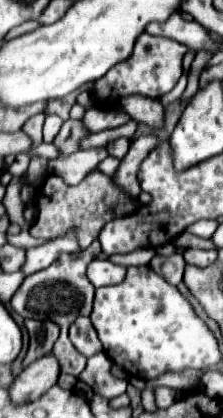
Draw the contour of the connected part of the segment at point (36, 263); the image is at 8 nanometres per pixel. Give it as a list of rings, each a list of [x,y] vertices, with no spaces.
[[[69,232],[67,236],[63,238],[53,238],[49,244],[45,246],[37,246],[37,248],[29,248],[27,250],[27,256],[25,256],[25,264],[21,266],[21,272],[25,276],[33,274],[33,272],[39,272],[43,268],[47,268],[53,260],[57,260],[57,256],[61,252],[79,252],[79,244],[73,236],[73,232]]]

